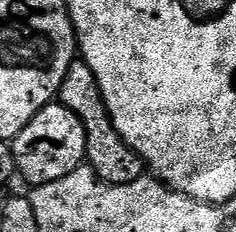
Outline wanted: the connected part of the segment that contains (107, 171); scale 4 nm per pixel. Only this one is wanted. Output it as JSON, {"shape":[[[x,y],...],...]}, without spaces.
{"shape":[[[83,61],[70,65],[60,86],[58,101],[63,107],[70,109],[70,113],[74,113],[78,121],[82,121],[82,129],[86,129],[86,163],[101,183],[130,185],[145,178],[144,162],[140,160],[138,153],[134,153],[134,149],[130,149],[130,145],[126,145],[126,141],[122,141],[118,129],[114,129],[114,121],[102,97],[102,89],[98,89],[98,77],[90,73],[90,65],[86,65]]]}

